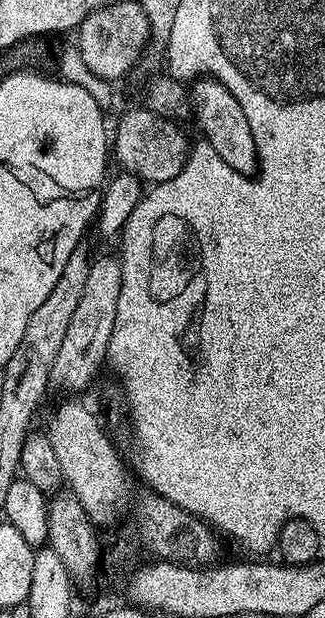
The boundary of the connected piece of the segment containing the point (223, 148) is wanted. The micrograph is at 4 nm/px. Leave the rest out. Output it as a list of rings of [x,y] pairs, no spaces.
[[[199,78],[190,85],[191,102],[194,108],[194,119],[199,122],[199,128],[203,131],[202,139],[229,166],[233,166],[235,172],[243,176],[251,176],[260,167],[257,142],[253,142],[253,130],[249,126],[249,118],[245,118],[245,110],[233,98],[233,94],[219,80],[214,78]]]

